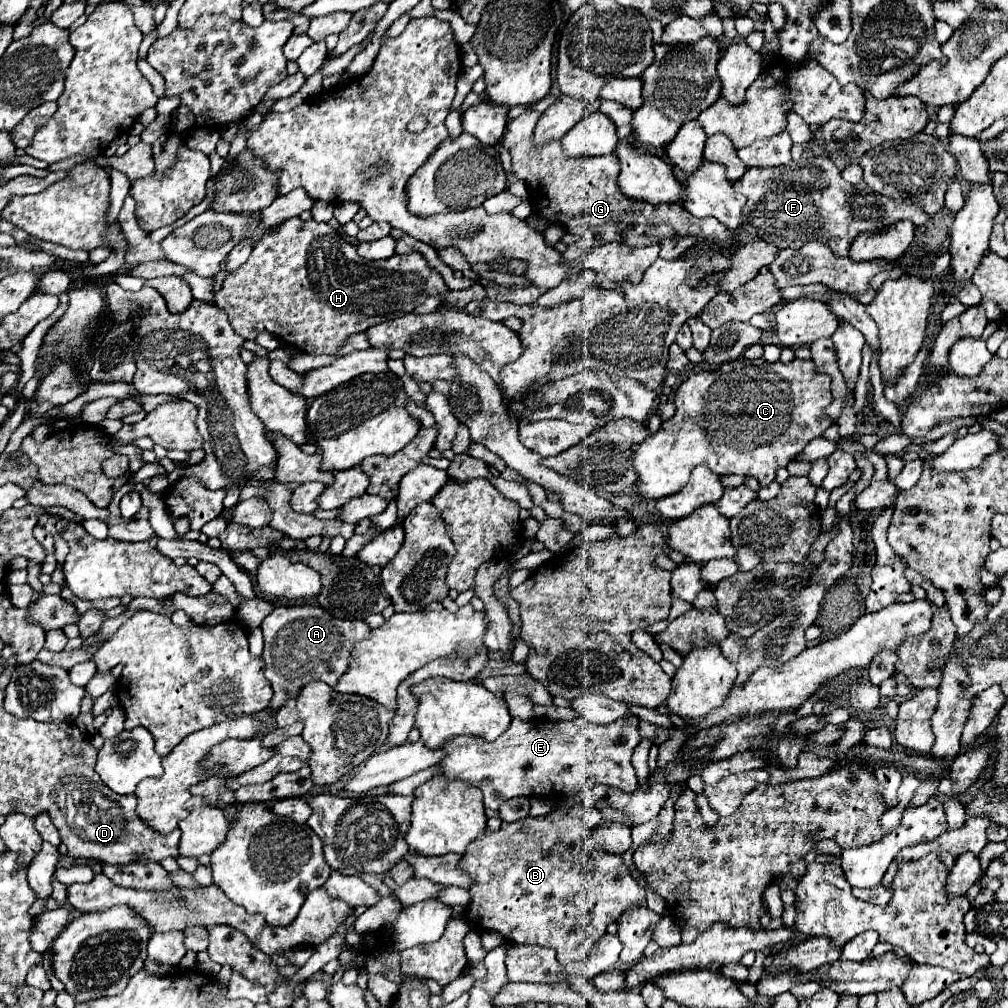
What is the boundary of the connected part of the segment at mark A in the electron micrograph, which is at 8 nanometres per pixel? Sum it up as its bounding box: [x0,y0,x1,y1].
[262,606,370,712]

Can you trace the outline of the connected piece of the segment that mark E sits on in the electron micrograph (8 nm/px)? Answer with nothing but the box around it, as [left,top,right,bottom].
[436,718,640,810]

